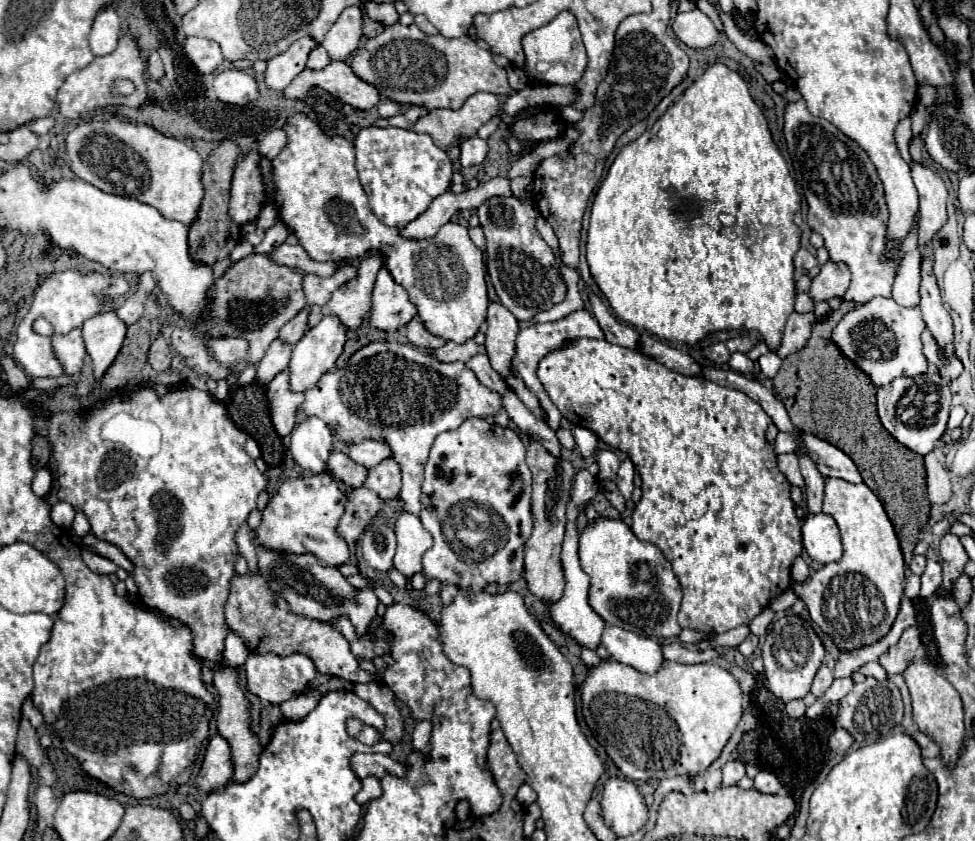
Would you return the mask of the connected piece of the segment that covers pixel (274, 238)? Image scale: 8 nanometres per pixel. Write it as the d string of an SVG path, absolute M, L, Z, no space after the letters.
M278 222L270 230L266 230L266 238L252 250L254 254L270 254L276 246L280 246L290 234L290 228L284 222Z

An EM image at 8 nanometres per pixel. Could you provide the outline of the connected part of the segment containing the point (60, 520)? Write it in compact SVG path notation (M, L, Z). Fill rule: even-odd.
M56 502L50 510L50 518L60 528L70 528L74 520L74 508L68 502Z

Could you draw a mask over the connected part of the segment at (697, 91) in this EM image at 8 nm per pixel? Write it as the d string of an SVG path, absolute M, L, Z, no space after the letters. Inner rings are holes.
M724 64L710 66L686 92L682 94L680 102L672 104L664 116L646 130L638 140L624 146L614 160L612 168L608 170L608 176L604 178L600 190L594 196L592 202L592 214L590 214L590 228L588 228L588 244L586 244L586 258L590 266L590 274L602 294L608 298L610 308L618 318L622 318L626 324L660 336L668 342L682 342L682 344L696 344L702 338L706 338L710 332L720 330L756 330L762 338L762 342L776 352L780 348L784 322L794 312L794 298L796 298L796 282L794 282L794 264L792 258L796 250L800 248L800 228L794 226L792 218L800 210L800 196L796 192L796 184L790 178L786 160L778 152L772 134L768 130L766 118L758 104L752 100L748 84L744 78L730 70ZM722 214L734 216L734 224L724 224L720 220Z

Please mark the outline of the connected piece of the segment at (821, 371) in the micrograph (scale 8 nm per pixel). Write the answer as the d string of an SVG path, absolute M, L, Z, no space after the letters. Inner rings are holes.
M844 300L838 310L832 310L828 314L826 320L816 322L808 344L800 352L794 352L784 358L784 364L778 376L772 380L772 386L776 396L780 396L784 402L788 398L794 398L792 406L788 408L788 414L798 430L824 438L854 460L864 484L884 504L884 510L896 530L908 572L908 562L914 556L912 552L918 542L918 534L922 532L930 516L930 502L926 494L926 470L920 454L908 450L906 446L900 446L884 430L884 426L880 426L880 418L876 414L876 386L832 342L834 326L846 312L858 306L860 304L856 302Z

